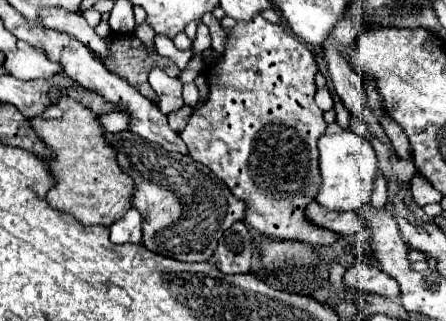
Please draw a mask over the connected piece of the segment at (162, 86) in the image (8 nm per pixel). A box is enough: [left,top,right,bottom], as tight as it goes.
[149,68,183,114]

